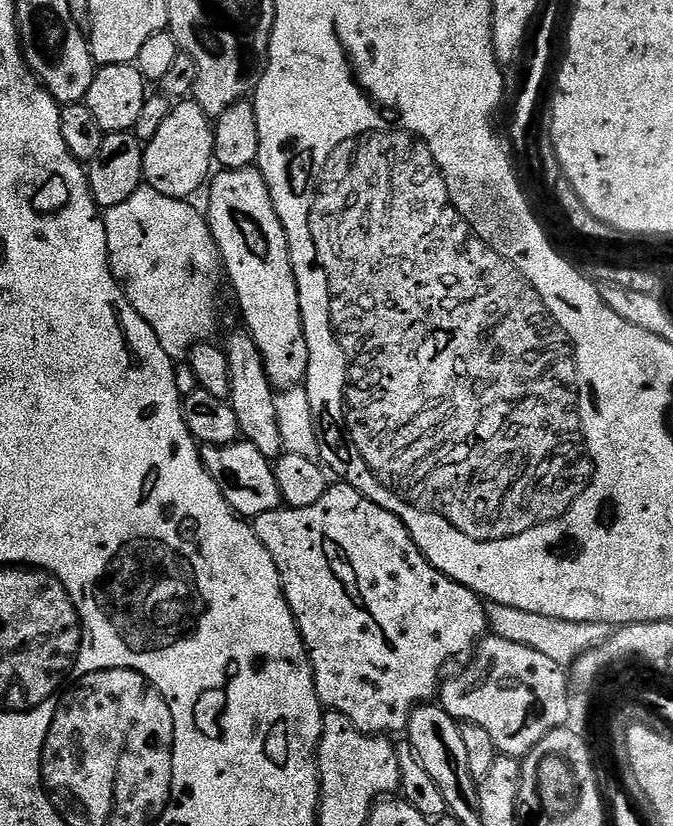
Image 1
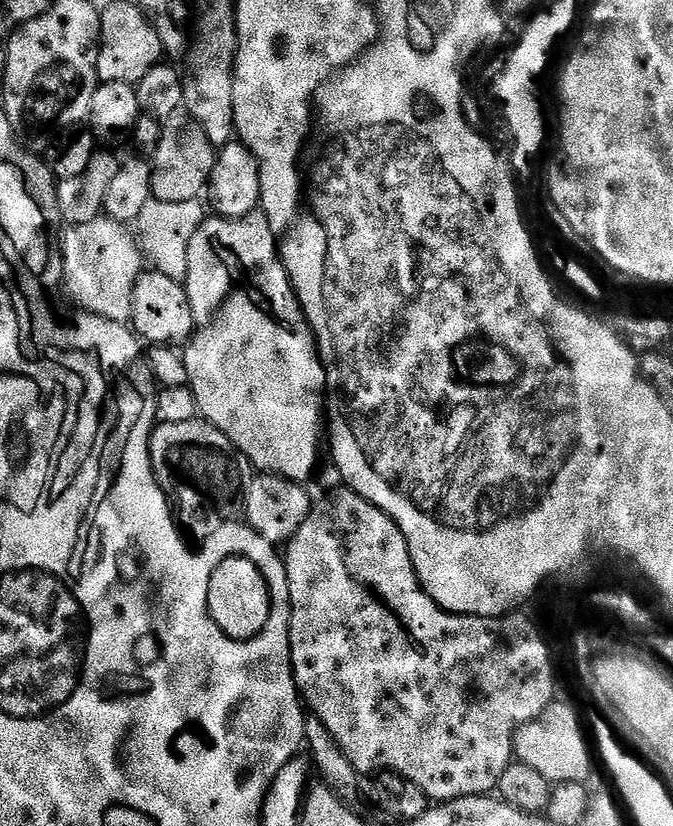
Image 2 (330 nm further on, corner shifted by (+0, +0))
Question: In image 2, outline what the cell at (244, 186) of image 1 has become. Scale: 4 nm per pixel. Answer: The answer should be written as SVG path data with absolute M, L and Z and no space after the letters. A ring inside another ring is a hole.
M257 210L233 220L223 218L204 219L202 226L198 226L198 234L194 234L193 240L190 241L190 262L188 263L186 287L190 310L196 327L192 333L192 339L188 341L182 355L188 375L187 385L192 389L194 398L198 402L199 415L218 430L222 430L222 434L226 434L226 438L230 438L230 442L234 442L234 446L240 451L240 454L251 462L253 469L264 474L281 476L287 480L311 481L318 465L321 463L320 435L323 432L325 435L326 432L328 376L324 373L324 362L320 359L320 349L316 342L316 335L312 333L304 308L300 305L300 299L296 297L296 291L292 288L288 271L280 257L280 245L270 222L264 217L263 211Z

